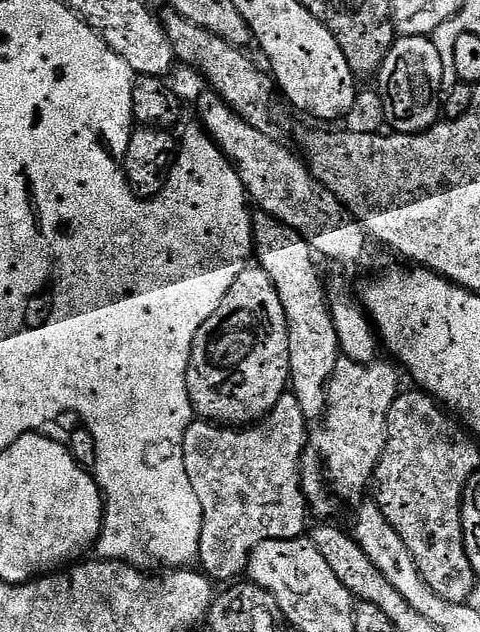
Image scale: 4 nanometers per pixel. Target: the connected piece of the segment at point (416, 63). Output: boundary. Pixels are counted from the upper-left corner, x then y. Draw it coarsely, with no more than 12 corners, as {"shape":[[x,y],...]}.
{"shape":[[398,37],[377,73],[385,124],[414,136],[440,119],[445,58]]}

